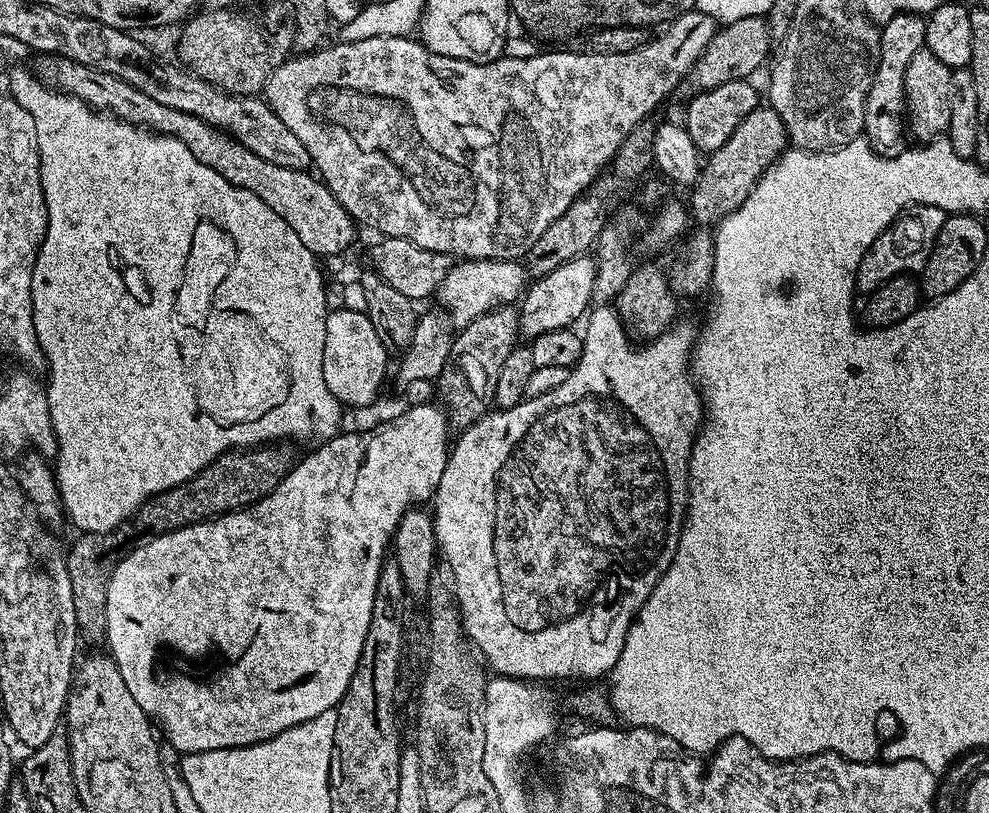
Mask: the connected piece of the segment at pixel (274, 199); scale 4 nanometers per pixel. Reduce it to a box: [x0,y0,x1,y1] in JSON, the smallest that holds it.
[34,54,357,257]

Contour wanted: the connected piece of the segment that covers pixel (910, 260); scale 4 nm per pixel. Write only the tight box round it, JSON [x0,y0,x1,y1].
[856,204,947,296]

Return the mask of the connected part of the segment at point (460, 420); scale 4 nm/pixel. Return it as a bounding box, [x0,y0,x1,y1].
[438,306,520,429]

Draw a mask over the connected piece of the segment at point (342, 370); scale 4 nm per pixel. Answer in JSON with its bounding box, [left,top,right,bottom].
[323,306,388,406]

